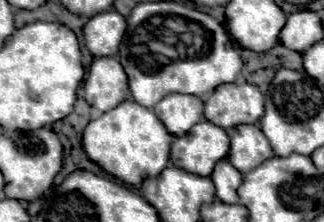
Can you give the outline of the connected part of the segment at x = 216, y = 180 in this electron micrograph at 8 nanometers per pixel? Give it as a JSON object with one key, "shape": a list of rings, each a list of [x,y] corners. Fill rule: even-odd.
{"shape":[[[227,158],[219,160],[219,164],[215,166],[213,174],[211,174],[211,180],[217,188],[217,198],[225,204],[237,204],[239,202],[239,196],[237,196],[237,188],[241,184],[241,172],[235,170]]]}

